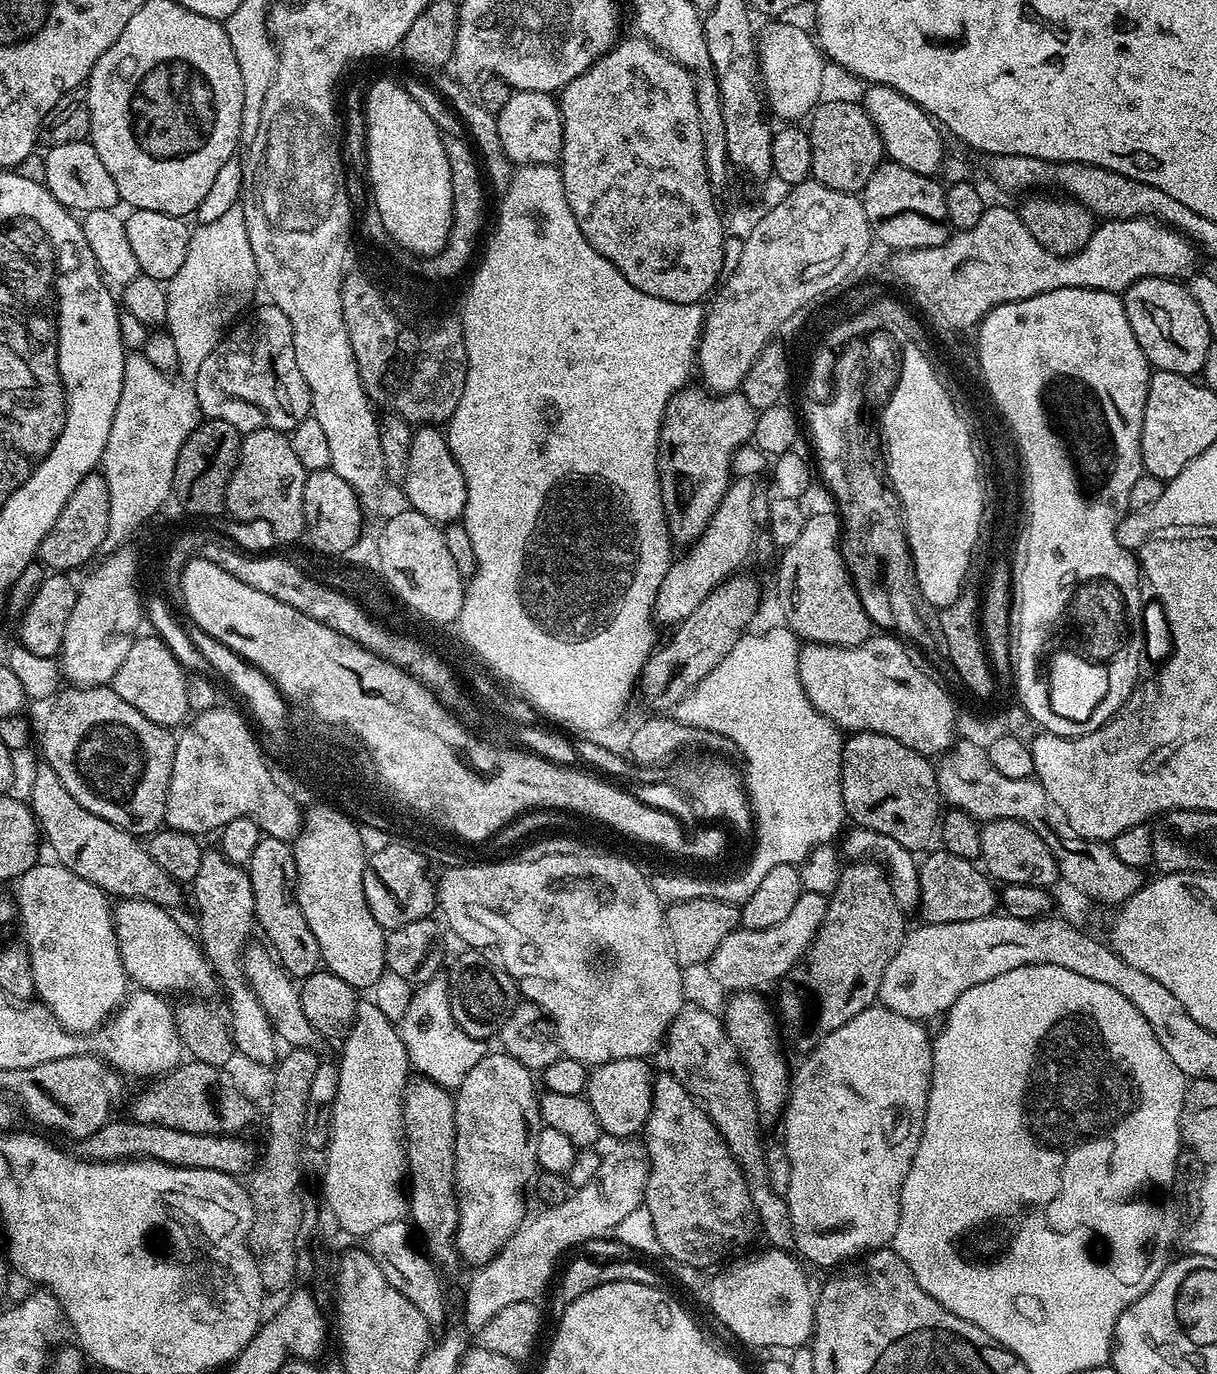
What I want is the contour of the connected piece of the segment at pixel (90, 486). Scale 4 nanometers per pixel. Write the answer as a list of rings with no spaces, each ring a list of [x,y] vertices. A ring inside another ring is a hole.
[[[93,470],[86,474],[86,478],[82,478],[82,482],[78,482],[66,506],[62,506],[62,514],[58,514],[46,538],[42,538],[38,553],[39,563],[53,573],[68,574],[73,571],[71,568],[80,568],[87,560],[95,561],[96,552],[99,553],[102,549],[109,523],[110,489],[104,475]]]

